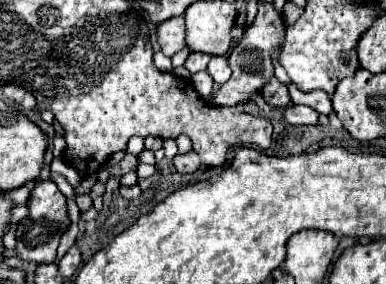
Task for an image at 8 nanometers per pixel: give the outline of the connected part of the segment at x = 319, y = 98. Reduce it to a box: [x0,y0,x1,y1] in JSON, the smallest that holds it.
[289,86,333,114]

